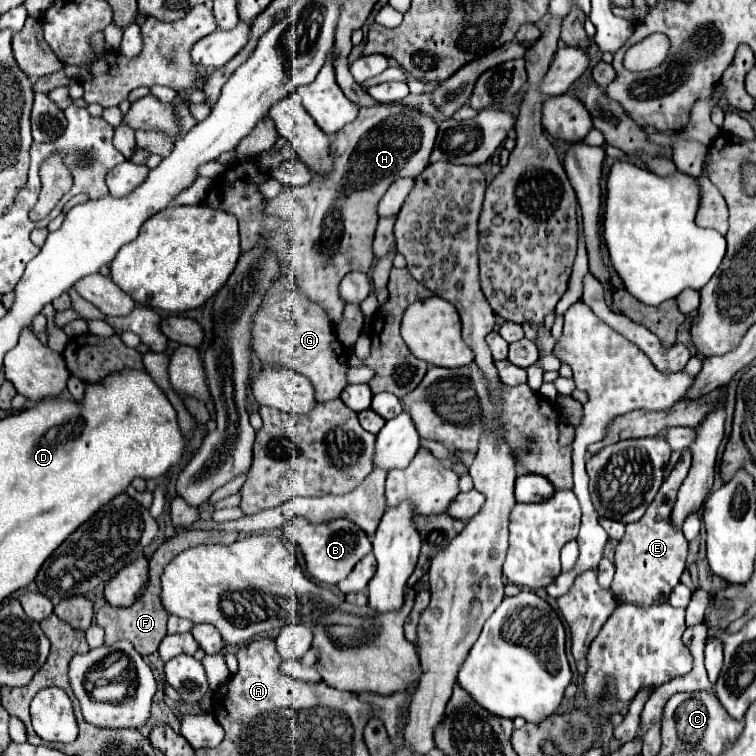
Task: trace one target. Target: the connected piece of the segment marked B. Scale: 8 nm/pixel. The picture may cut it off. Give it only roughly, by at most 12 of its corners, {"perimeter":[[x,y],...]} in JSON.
{"perimeter":[[291,518],[297,544],[309,574],[335,586],[371,552],[349,518],[311,524]]}

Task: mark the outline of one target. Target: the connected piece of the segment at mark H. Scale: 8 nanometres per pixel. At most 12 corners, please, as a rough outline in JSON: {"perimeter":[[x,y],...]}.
{"perimeter":[[401,102],[343,126],[333,178],[265,214],[295,230],[297,288],[335,328],[371,268],[379,200],[427,168],[435,118]]}

